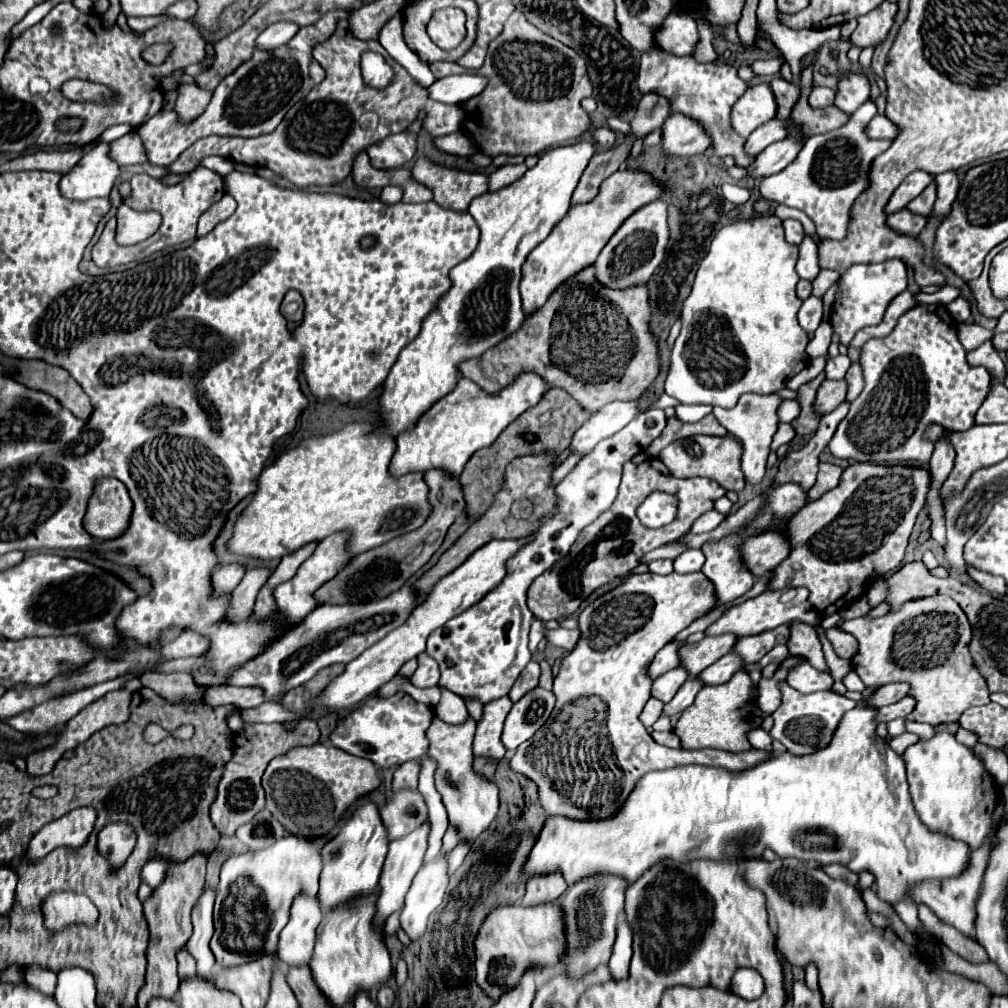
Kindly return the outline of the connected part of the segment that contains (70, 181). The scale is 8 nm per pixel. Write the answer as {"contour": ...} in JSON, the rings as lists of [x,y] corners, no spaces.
{"contour":[[[107,143],[89,151],[67,175],[61,177],[59,189],[65,199],[87,201],[109,197],[109,191],[119,175],[119,165],[107,157]]]}

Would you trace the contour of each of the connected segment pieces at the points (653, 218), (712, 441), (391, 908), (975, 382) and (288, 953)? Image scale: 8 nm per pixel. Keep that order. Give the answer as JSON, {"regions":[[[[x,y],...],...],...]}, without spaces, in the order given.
{"regions":[[[[651,201],[645,207],[637,209],[629,215],[623,225],[613,233],[609,243],[599,253],[595,267],[595,279],[603,287],[611,289],[629,289],[637,285],[645,285],[651,273],[665,257],[665,247],[669,241],[669,227],[667,227],[667,205],[663,201]]],[[[695,435],[687,439],[679,439],[665,447],[659,453],[659,459],[671,471],[673,477],[709,477],[717,481],[725,491],[739,493],[745,487],[745,479],[741,473],[741,455],[743,447],[733,437],[709,437],[709,435]]],[[[421,823],[417,829],[413,829],[411,833],[395,839],[389,843],[389,853],[387,853],[387,859],[385,859],[385,865],[383,865],[383,873],[381,873],[381,881],[379,881],[379,887],[381,887],[381,895],[379,895],[379,903],[377,903],[377,917],[375,917],[375,923],[379,927],[383,927],[385,919],[395,913],[397,909],[403,907],[403,899],[405,899],[405,893],[409,891],[411,887],[411,881],[415,877],[415,873],[419,871],[421,863],[423,863],[423,857],[425,857],[425,851],[427,851],[427,835],[429,835],[429,823]]],[[[917,305],[913,307],[911,311],[907,311],[897,327],[893,329],[893,333],[889,337],[883,337],[883,339],[871,339],[863,345],[861,349],[861,355],[859,355],[859,365],[863,369],[863,377],[865,377],[865,389],[861,391],[861,395],[851,403],[851,409],[847,413],[847,417],[839,423],[833,439],[829,441],[829,451],[833,457],[839,457],[839,459],[853,459],[853,461],[869,461],[869,463],[889,463],[889,465],[895,465],[895,463],[913,463],[917,461],[921,467],[929,463],[929,457],[933,455],[933,443],[925,441],[923,439],[923,429],[929,425],[929,423],[941,423],[943,427],[951,429],[951,431],[965,431],[969,427],[975,425],[975,413],[977,409],[981,407],[981,403],[985,401],[987,393],[989,393],[989,381],[991,381],[991,375],[985,371],[985,369],[973,369],[969,367],[967,359],[965,359],[965,351],[961,347],[961,343],[957,341],[957,327],[955,327],[955,321],[951,319],[951,315],[947,313],[947,309],[941,305]]],[[[299,893],[291,905],[291,917],[281,931],[277,955],[287,965],[303,965],[313,957],[313,945],[317,937],[317,925],[321,923],[323,909],[317,897]]]]}

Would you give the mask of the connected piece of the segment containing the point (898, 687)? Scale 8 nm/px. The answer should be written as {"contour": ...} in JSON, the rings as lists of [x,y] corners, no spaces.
{"contour":[[[889,683],[885,687],[875,689],[875,693],[869,699],[865,699],[865,705],[879,709],[883,705],[891,705],[891,703],[903,699],[907,695],[907,691],[909,691],[909,685],[905,685],[905,683]]]}

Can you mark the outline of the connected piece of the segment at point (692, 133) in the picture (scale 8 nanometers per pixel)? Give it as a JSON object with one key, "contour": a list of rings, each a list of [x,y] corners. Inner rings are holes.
{"contour":[[[667,117],[663,123],[663,141],[661,149],[669,157],[693,157],[703,155],[709,147],[709,137],[693,125],[693,121],[685,121],[685,117]]]}

